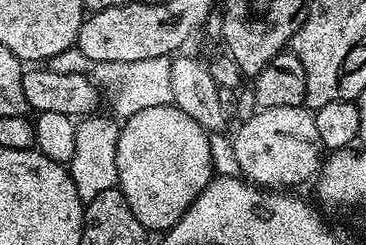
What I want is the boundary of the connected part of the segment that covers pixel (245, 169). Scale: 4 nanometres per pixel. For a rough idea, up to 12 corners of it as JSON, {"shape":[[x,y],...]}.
{"shape":[[313,112],[254,113],[231,136],[240,175],[293,190],[321,171]]}

